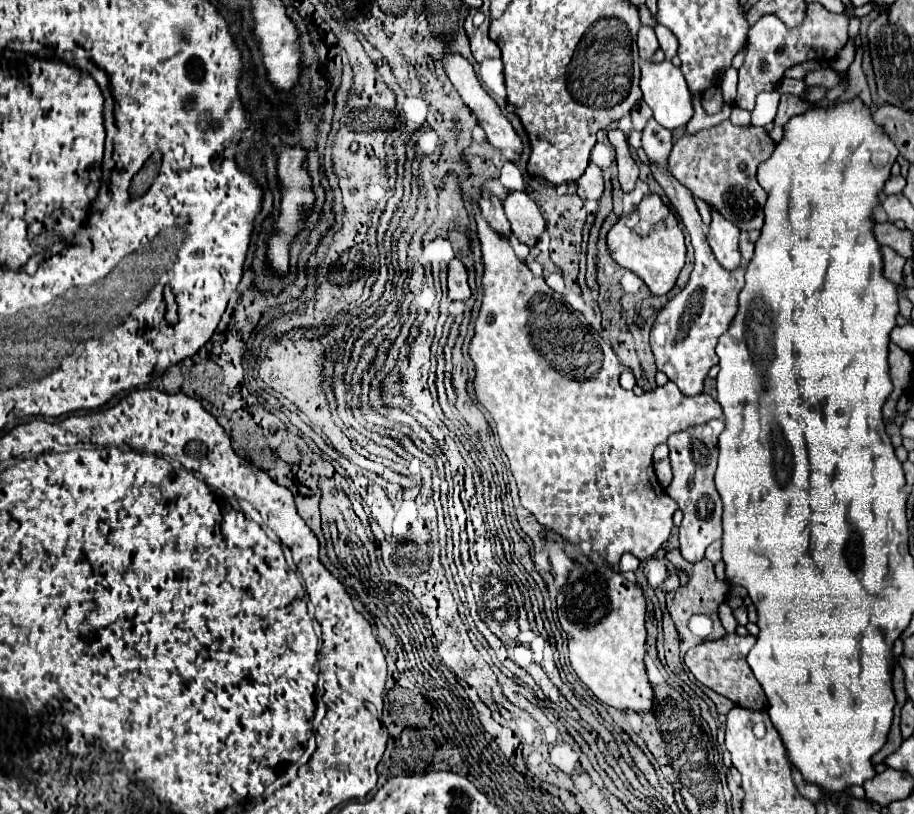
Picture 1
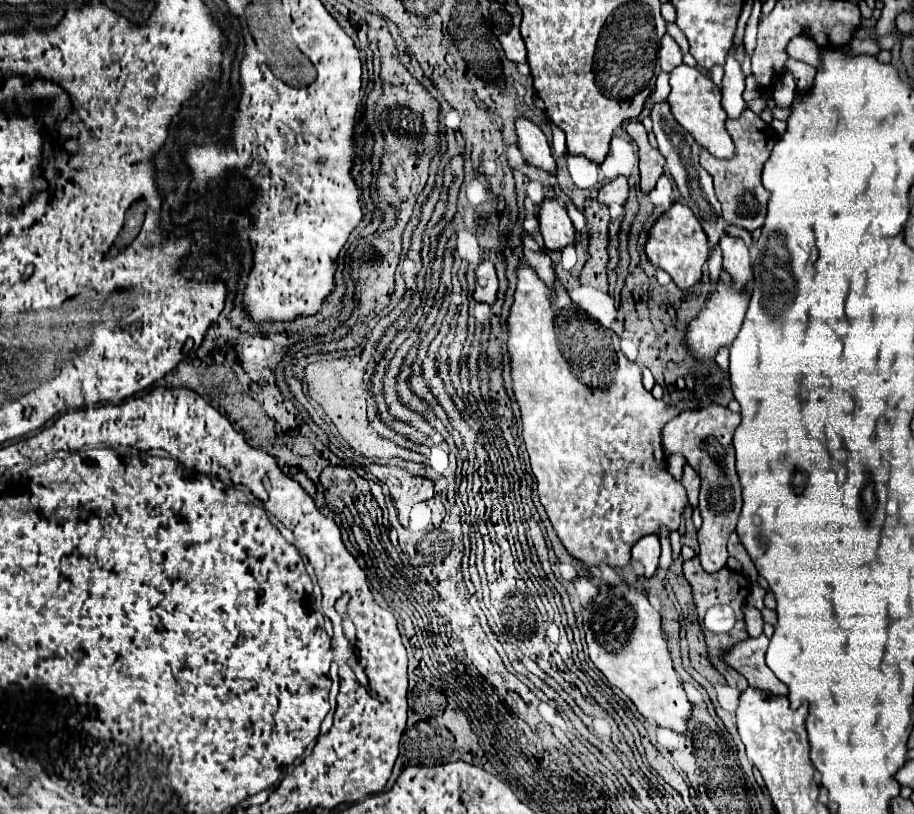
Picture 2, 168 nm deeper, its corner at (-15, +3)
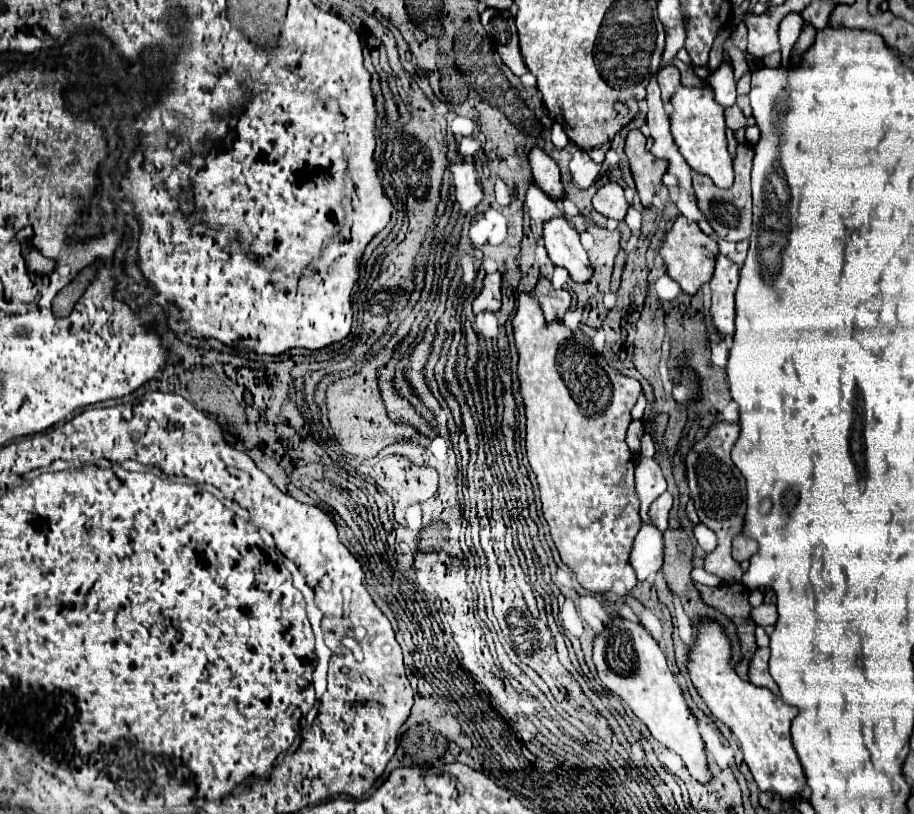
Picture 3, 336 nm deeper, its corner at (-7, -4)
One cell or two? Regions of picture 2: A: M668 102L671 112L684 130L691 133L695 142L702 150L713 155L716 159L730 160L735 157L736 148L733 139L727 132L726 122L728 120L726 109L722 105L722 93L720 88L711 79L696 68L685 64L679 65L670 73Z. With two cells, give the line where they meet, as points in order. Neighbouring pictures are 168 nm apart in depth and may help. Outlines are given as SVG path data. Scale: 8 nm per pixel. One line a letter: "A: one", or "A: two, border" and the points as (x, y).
A: one

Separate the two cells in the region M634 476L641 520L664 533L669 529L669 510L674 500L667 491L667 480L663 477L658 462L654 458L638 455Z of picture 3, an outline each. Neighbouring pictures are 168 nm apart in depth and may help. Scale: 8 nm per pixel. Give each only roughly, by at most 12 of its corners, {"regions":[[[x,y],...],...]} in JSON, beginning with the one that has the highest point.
{"regions":[[[638,455],[635,465],[640,517],[652,525],[651,503],[667,491],[654,458]],[[666,491],[651,503],[652,525],[669,529],[673,496]]]}

